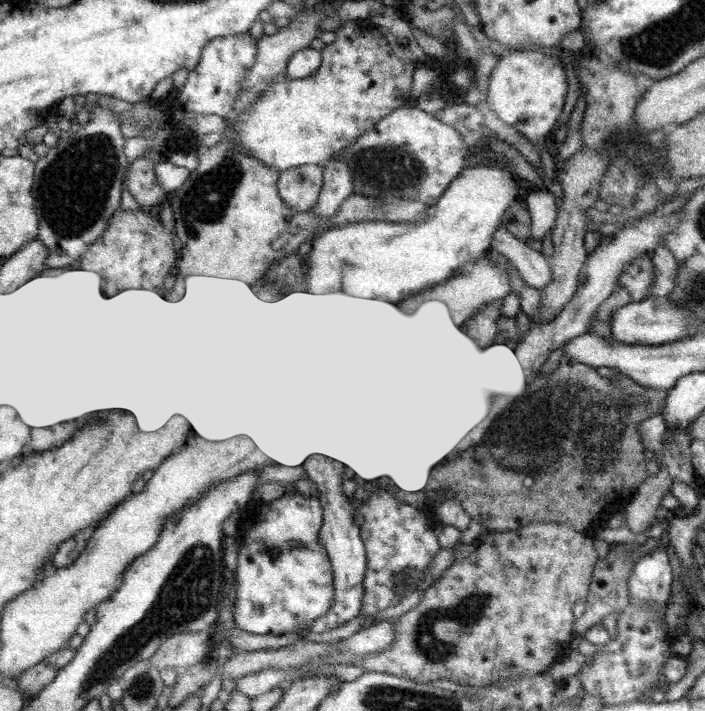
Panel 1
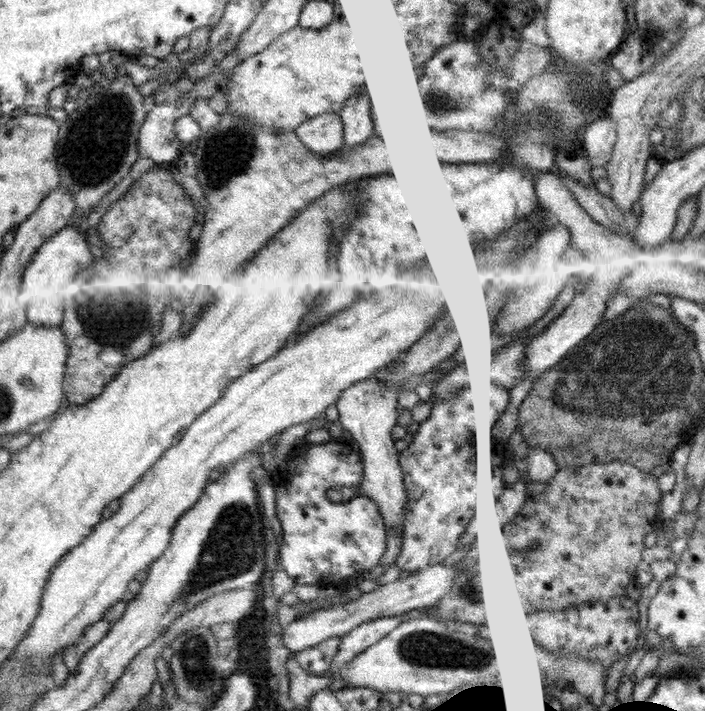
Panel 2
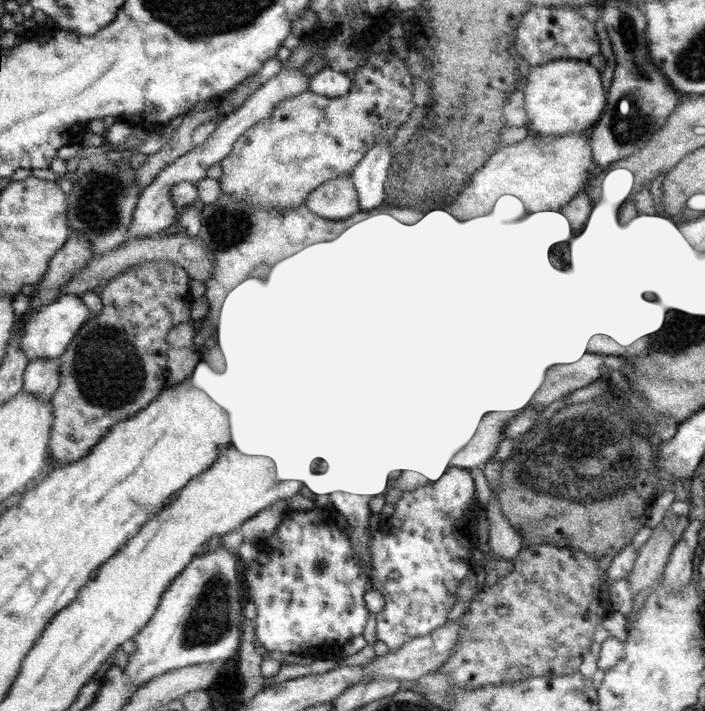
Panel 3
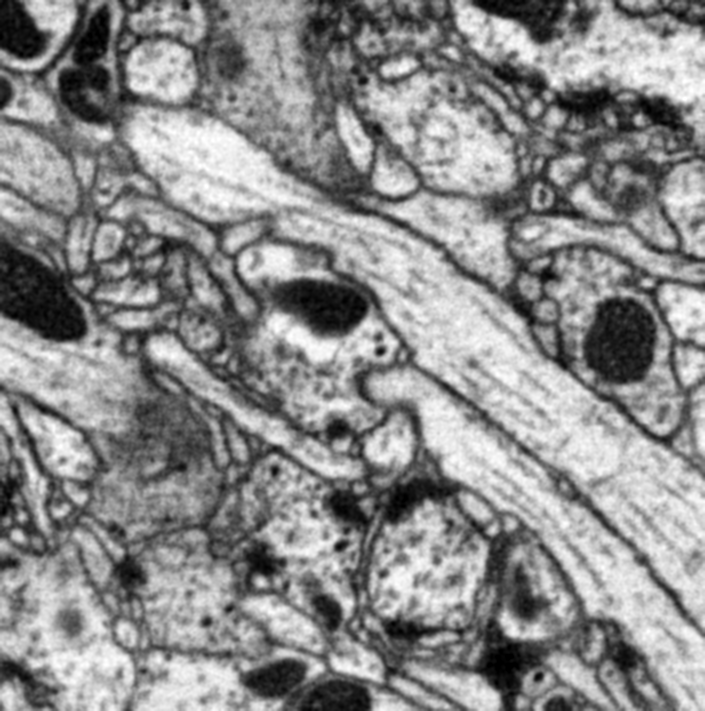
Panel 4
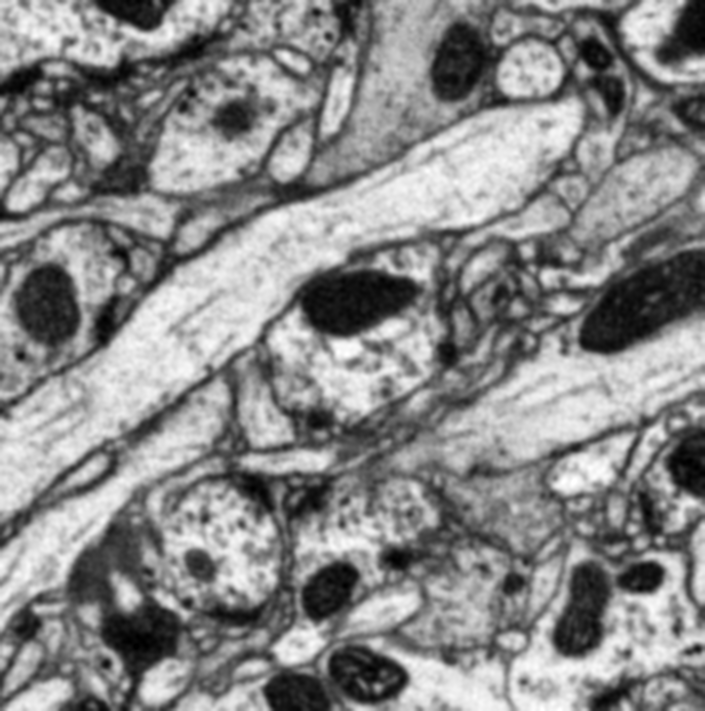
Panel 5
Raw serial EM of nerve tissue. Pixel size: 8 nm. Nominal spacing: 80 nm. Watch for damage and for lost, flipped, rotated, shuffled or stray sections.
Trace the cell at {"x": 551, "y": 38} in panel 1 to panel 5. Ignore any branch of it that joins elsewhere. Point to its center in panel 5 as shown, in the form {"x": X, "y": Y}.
{"x": 505, "y": 26}

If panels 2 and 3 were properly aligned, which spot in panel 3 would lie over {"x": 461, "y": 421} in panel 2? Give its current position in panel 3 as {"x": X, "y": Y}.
{"x": 437, "y": 496}

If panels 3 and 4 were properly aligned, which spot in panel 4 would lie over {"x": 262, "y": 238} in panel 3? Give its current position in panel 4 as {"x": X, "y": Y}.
{"x": 468, "y": 218}

